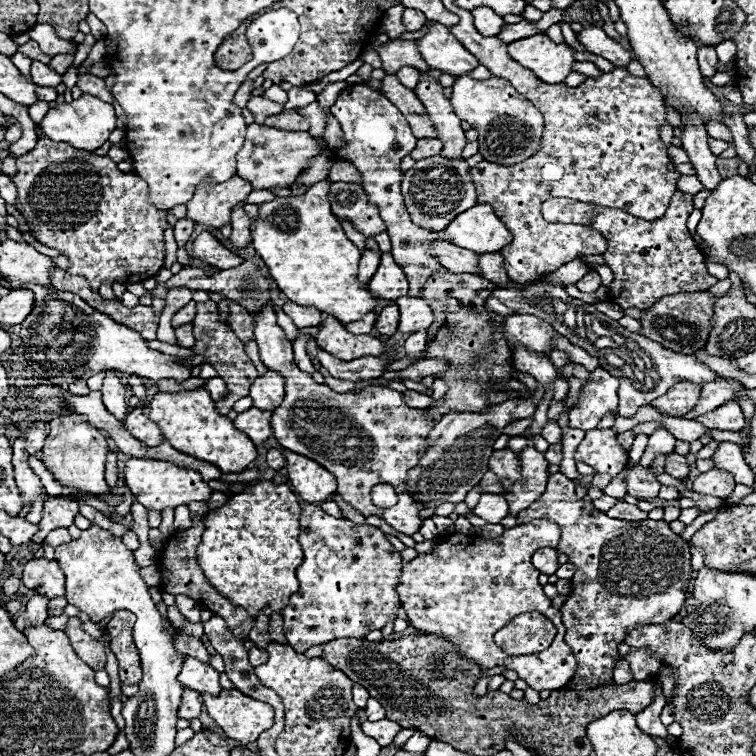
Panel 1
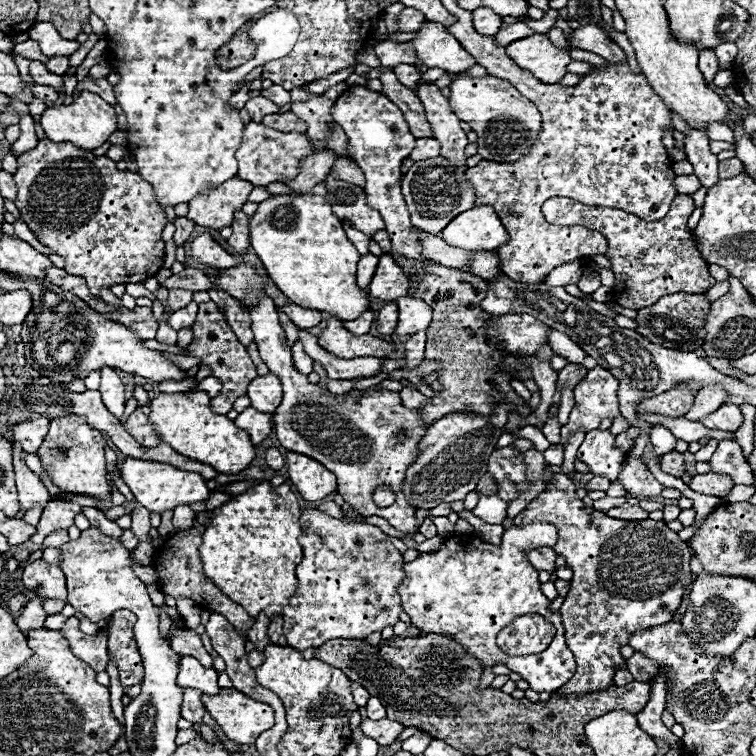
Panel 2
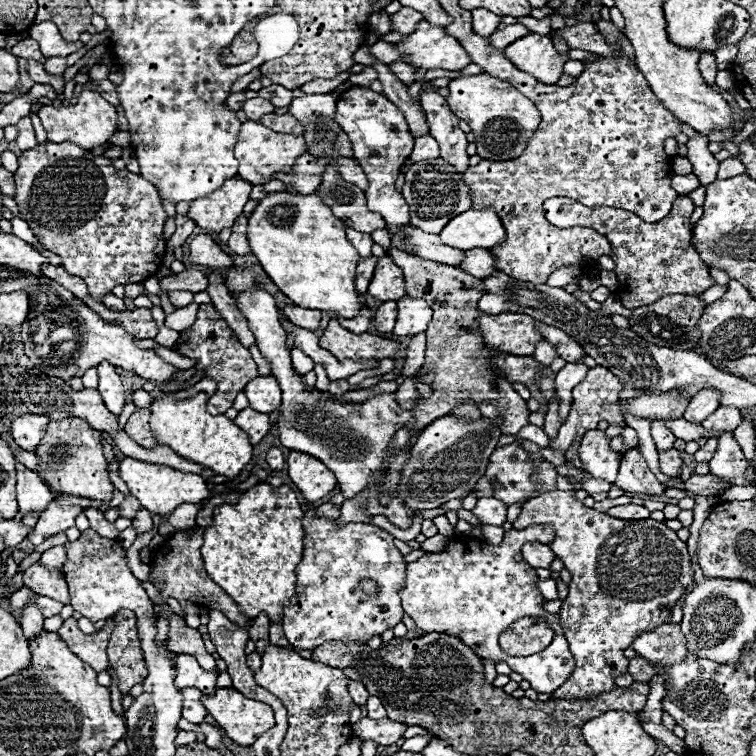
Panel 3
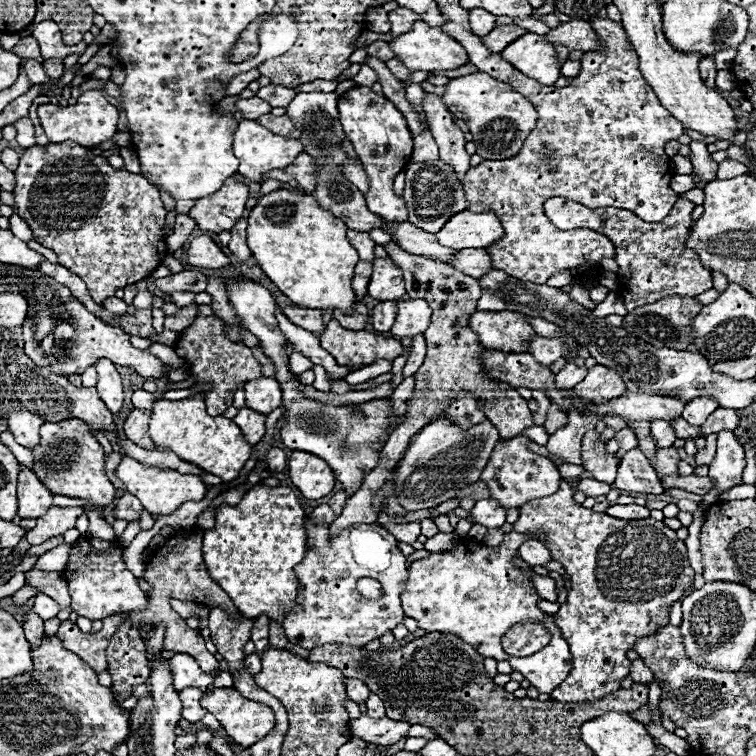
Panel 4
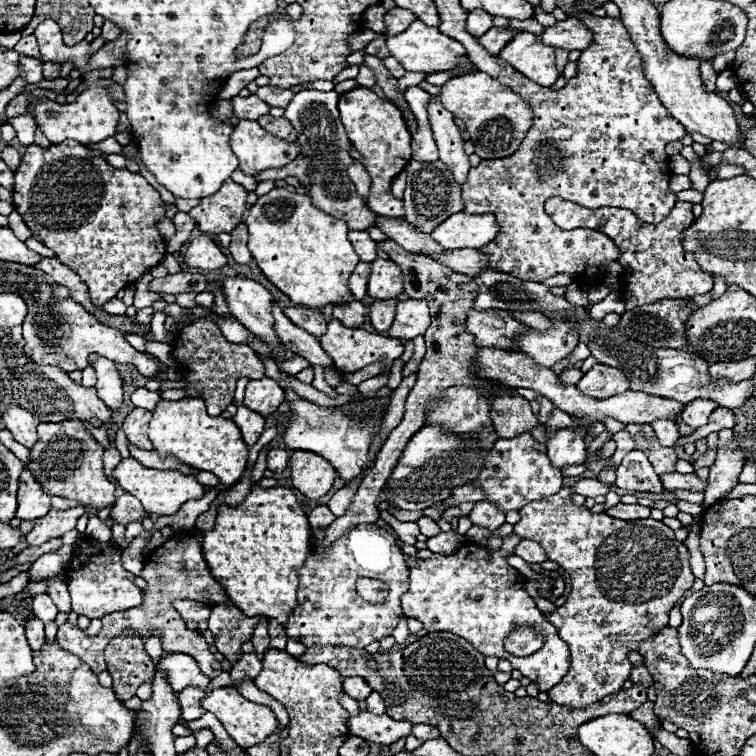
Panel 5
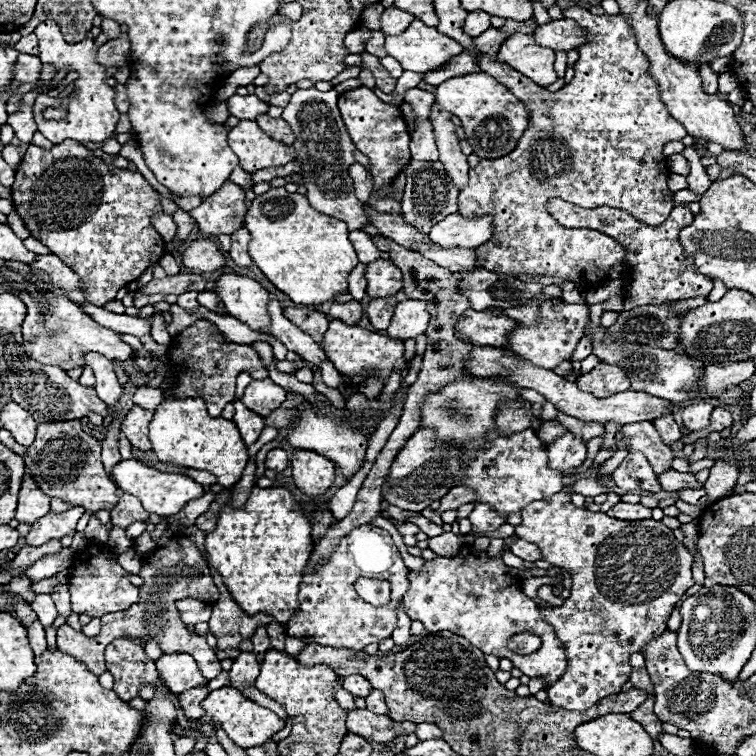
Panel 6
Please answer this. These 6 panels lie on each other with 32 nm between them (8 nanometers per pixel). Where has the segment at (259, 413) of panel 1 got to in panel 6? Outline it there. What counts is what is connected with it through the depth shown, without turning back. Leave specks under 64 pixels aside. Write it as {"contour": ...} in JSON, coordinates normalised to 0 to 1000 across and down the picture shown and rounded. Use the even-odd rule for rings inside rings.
{"contour":[[[315,529],[310,532],[310,540],[312,540],[312,548],[310,548],[307,558],[315,563],[323,587],[331,590],[331,587],[336,587],[341,582],[341,577],[344,577],[344,571],[349,566],[349,556],[347,556],[344,548],[323,540],[323,534],[315,532]]]}

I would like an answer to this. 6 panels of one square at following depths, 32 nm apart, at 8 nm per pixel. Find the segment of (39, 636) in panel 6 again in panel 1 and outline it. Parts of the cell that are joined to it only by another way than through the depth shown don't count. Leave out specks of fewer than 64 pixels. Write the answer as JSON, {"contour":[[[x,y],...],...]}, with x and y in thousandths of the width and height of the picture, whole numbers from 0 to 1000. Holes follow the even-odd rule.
{"contour":[[[42,788],[32,804],[32,810],[24,815],[21,820],[21,831],[26,831],[26,836],[32,836],[37,828],[48,828],[48,825],[58,825],[58,820],[63,817],[61,812],[61,799],[63,791],[61,788]]]}

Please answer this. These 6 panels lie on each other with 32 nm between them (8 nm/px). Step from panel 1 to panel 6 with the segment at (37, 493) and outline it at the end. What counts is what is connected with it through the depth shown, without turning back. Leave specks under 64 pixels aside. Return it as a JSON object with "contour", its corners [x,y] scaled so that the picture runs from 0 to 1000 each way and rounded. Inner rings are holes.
{"contour":[[[32,627],[32,638],[24,656],[21,688],[26,693],[45,693],[63,677],[66,677],[66,659],[53,651],[53,646],[45,640],[40,627]]]}

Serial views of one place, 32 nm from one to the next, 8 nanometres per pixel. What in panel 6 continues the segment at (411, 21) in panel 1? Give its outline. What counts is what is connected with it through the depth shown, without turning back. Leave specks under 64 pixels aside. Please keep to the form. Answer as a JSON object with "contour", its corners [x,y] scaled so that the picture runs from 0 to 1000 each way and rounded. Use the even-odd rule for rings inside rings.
{"contour":[[[511,11],[503,19],[503,32],[505,32],[505,42],[511,48],[521,48],[524,42],[534,42],[534,37],[540,37],[540,29],[548,26],[545,19],[526,13],[526,11]]]}

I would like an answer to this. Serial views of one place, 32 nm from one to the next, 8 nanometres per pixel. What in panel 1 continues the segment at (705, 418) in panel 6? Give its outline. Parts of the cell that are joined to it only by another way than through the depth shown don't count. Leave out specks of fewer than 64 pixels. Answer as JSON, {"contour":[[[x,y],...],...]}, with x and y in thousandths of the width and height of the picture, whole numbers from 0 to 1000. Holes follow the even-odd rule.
{"contour":[[[947,503],[947,505],[937,505],[929,513],[929,521],[923,526],[921,540],[915,540],[915,545],[910,545],[902,550],[910,556],[918,556],[921,550],[929,550],[934,545],[942,545],[947,540],[952,540],[955,534],[960,534],[966,526],[971,524],[971,513],[963,511],[958,503]]]}

